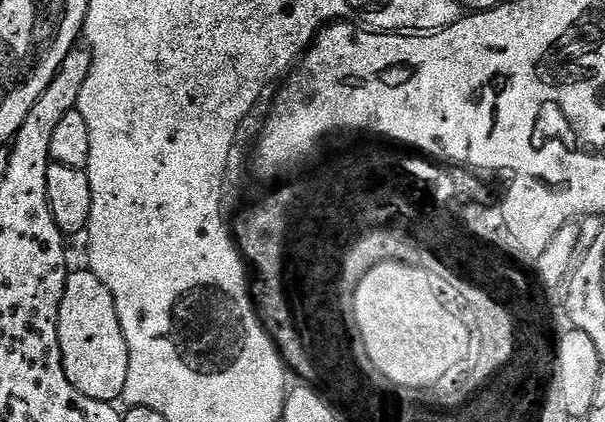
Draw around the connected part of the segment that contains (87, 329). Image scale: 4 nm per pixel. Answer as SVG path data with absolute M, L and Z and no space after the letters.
M89 269L71 270L66 276L58 314L58 344L62 350L64 373L84 397L105 403L121 400L128 381L128 345L120 329L112 293Z

